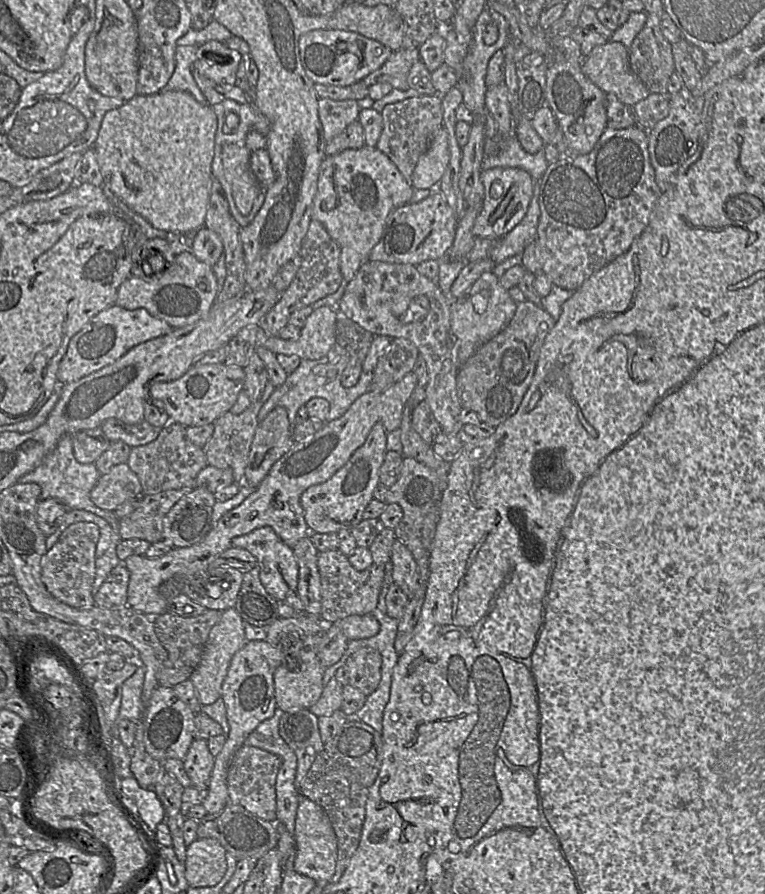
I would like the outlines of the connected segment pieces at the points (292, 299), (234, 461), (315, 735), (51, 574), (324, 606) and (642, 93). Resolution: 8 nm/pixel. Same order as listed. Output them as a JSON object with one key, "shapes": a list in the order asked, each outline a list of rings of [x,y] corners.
{"shapes":[[[[312,218],[300,250],[292,259],[296,268],[295,276],[288,288],[282,293],[280,300],[266,314],[261,327],[271,336],[278,337],[279,332],[288,325],[289,318],[294,312],[335,293],[343,280],[340,271],[340,254],[340,247],[324,226]]],[[[268,382],[260,398],[257,401],[252,402],[251,405],[244,412],[235,415],[229,411],[216,419],[213,422],[214,432],[211,438],[202,447],[206,455],[208,465],[220,469],[232,469],[234,482],[239,484],[239,486],[245,485],[245,467],[256,428],[260,423],[258,421],[258,412],[276,389],[277,388],[275,388],[270,382]]],[[[309,709],[283,712],[279,732],[297,756],[295,785],[298,788],[324,743],[318,726],[318,716]]],[[[93,522],[71,524],[43,555],[41,580],[53,597],[78,609],[88,609],[94,605],[92,586],[95,578],[96,546],[99,536],[99,527]]],[[[337,550],[321,552],[318,555],[317,566],[321,582],[321,614],[320,619],[325,624],[331,624],[351,615],[371,614],[378,607],[379,596],[386,574],[386,565],[372,564],[366,570],[358,571],[349,562],[348,556]]],[[[608,40],[582,59],[582,72],[605,93],[613,93],[624,104],[634,106],[650,94],[632,71],[628,47]]]]}

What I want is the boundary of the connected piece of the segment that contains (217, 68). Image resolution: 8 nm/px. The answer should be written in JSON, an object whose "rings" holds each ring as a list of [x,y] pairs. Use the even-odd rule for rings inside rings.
{"rings":[[[211,40],[198,46],[193,67],[216,84],[237,86],[237,68],[242,55],[220,41]]]}

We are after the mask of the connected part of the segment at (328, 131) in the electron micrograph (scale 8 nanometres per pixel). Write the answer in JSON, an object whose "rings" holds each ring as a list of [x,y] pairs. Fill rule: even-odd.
{"rings":[[[319,99],[318,115],[327,142],[358,120],[360,106],[356,100]]]}

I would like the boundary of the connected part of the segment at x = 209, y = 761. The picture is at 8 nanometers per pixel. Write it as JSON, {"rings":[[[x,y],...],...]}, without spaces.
{"rings":[[[194,740],[183,759],[191,786],[198,789],[207,788],[215,762],[215,756],[209,751],[207,741]]]}

